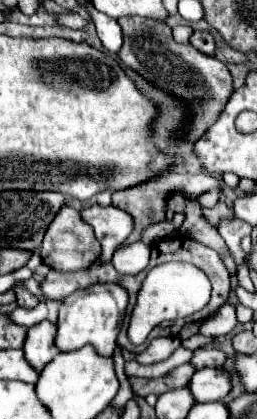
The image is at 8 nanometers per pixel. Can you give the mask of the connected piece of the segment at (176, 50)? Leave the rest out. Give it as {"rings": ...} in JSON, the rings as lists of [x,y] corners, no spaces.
{"rings":[[[121,17],[119,25],[123,29],[123,47],[119,53],[121,61],[129,65],[131,69],[135,69],[137,73],[141,73],[151,83],[155,83],[157,87],[177,95],[191,107],[195,119],[193,119],[191,129],[183,133],[183,139],[197,141],[209,129],[209,125],[213,125],[213,121],[223,111],[229,95],[233,93],[233,87],[231,87],[233,77],[227,71],[225,63],[217,61],[215,57],[203,55],[201,51],[193,49],[193,45],[189,43],[179,45],[173,39],[171,27],[165,21],[153,21],[153,19],[141,19],[141,17]]]}

